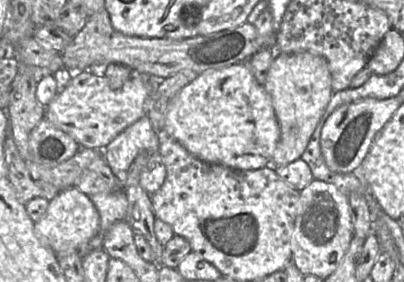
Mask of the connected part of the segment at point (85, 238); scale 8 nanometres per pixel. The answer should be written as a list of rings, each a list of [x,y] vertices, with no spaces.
[[[73,186],[60,191],[49,201],[46,213],[39,221],[35,222],[34,231],[57,256],[67,256],[78,252],[82,246],[86,246],[97,234],[99,224],[99,214],[91,199]]]

